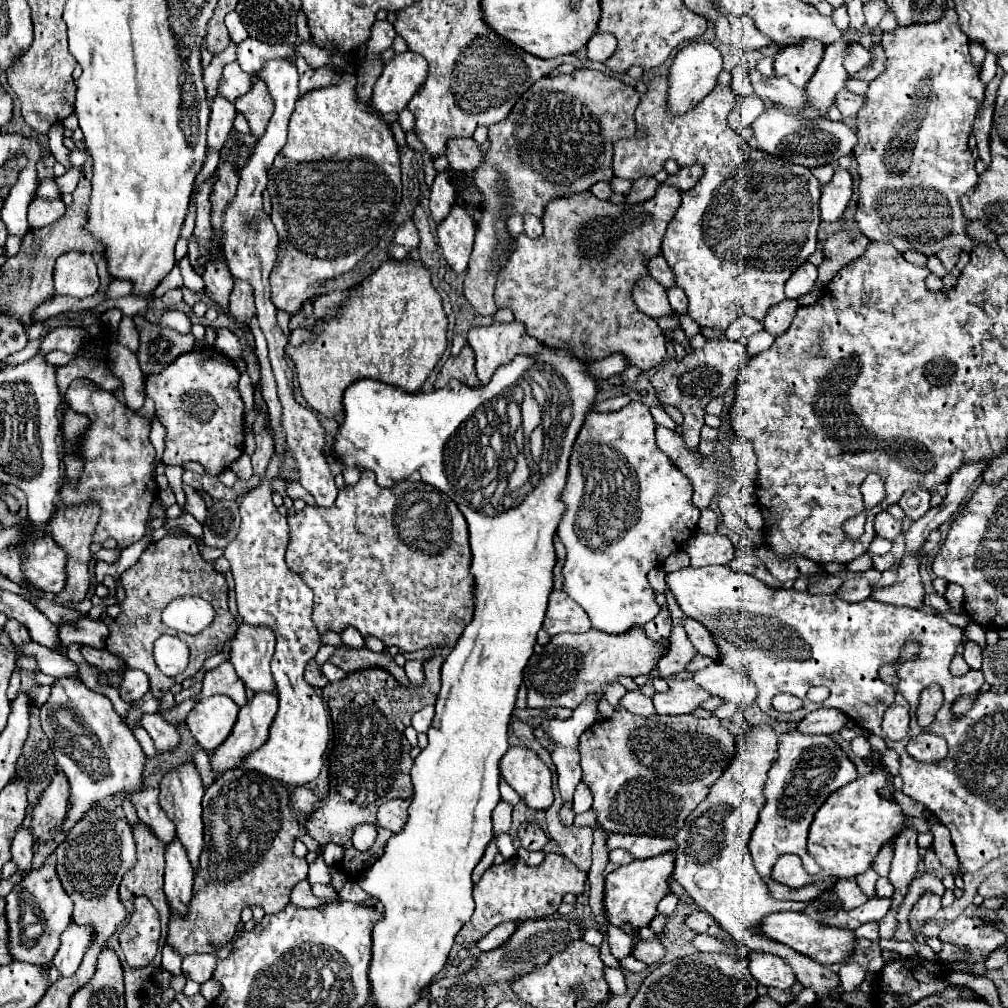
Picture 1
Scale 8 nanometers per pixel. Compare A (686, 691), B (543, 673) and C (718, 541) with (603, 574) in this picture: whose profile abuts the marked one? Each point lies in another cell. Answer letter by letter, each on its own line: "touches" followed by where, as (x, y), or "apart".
A: apart
B: touches (616, 634)
C: touches (688, 538)

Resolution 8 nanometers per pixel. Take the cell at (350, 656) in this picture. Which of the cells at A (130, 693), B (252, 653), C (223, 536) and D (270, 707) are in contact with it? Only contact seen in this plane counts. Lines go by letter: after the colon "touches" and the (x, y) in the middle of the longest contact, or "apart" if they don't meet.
A: apart
B: apart
C: apart
D: apart

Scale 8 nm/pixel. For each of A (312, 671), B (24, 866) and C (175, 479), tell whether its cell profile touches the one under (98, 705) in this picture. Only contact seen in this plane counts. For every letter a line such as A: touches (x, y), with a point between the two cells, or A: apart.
A: apart
B: touches (31, 861)
C: apart

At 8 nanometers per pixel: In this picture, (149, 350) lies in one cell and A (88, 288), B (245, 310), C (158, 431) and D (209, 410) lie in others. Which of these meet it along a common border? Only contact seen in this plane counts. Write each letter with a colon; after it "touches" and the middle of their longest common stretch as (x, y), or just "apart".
A: apart
B: apart
C: apart
D: touches (170, 364)

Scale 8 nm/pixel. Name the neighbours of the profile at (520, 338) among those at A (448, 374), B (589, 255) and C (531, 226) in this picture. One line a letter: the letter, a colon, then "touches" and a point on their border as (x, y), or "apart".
A: touches (474, 363)
B: touches (530, 334)
C: apart

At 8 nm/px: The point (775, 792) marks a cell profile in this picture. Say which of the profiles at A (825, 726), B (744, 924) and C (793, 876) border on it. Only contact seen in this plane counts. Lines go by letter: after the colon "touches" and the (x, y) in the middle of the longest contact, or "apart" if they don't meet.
A: touches (811, 734)
B: touches (759, 813)
C: touches (780, 856)

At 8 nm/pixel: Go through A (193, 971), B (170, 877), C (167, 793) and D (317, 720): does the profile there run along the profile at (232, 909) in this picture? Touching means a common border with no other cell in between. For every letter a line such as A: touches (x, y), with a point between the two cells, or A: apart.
A: touches (197, 952)
B: touches (189, 902)
C: touches (202, 830)
D: touches (266, 775)

